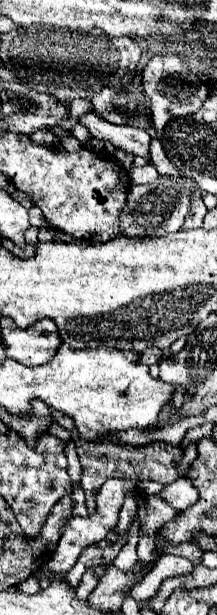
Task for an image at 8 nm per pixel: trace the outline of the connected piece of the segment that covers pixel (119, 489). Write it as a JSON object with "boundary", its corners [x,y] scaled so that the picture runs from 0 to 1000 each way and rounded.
{"boundary":[[[498,777],[498,780],[479,784],[479,790],[461,790],[461,797],[452,797],[452,803],[442,803],[442,833],[433,833],[424,839],[406,839],[406,842],[341,839],[341,842],[304,852],[304,862],[295,862],[295,868],[286,868],[286,875],[276,875],[258,894],[249,894],[240,904],[212,911],[203,920],[212,920],[221,927],[249,927],[249,930],[313,930],[313,927],[350,917],[359,904],[378,901],[378,894],[387,894],[396,888],[479,878],[479,865],[498,865],[498,862],[516,862],[516,859],[535,855],[535,849],[544,849],[544,833],[553,833],[562,820],[571,820],[581,800],[636,797],[636,787],[645,787],[645,780]]]}

